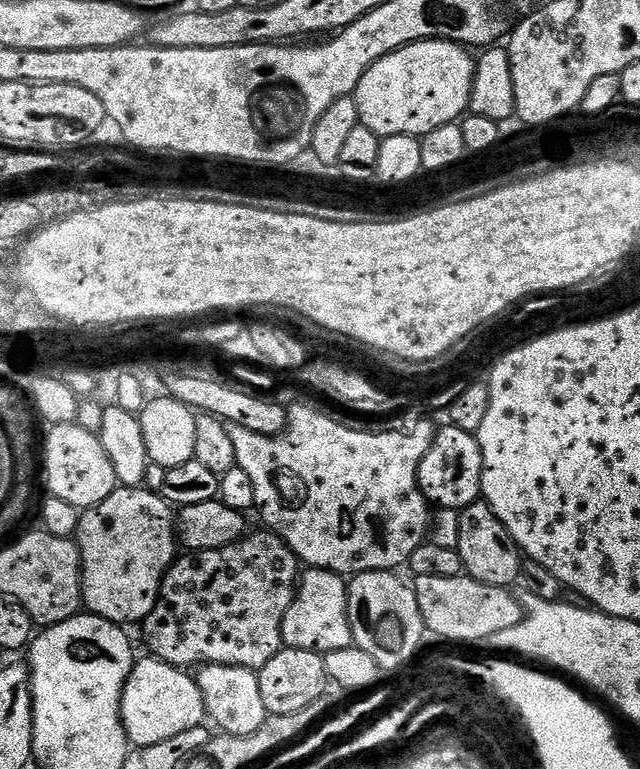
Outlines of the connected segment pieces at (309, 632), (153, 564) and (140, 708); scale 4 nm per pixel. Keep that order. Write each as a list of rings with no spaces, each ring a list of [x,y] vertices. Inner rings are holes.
[[[308,568],[299,577],[296,595],[292,598],[292,605],[286,610],[282,618],[282,638],[285,645],[298,650],[326,653],[343,648],[353,647],[352,627],[348,617],[348,584],[345,577],[338,572],[328,572],[325,568]]]
[[[144,486],[117,487],[110,498],[98,506],[87,509],[80,517],[75,543],[80,549],[82,569],[82,604],[91,615],[101,616],[121,626],[139,625],[154,610],[160,600],[160,587],[165,574],[177,559],[178,537],[173,505],[155,491],[147,492]]]
[[[137,659],[133,663],[120,699],[120,720],[124,723],[124,732],[129,745],[137,748],[165,742],[182,731],[203,725],[206,720],[204,699],[195,679],[185,669],[176,668],[164,660],[147,659]]]

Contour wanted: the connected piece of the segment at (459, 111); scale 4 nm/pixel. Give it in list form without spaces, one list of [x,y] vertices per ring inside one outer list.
[[[419,40],[402,46],[362,74],[354,93],[360,124],[381,138],[398,134],[422,138],[438,126],[457,123],[469,111],[475,73],[473,53],[453,40]]]

